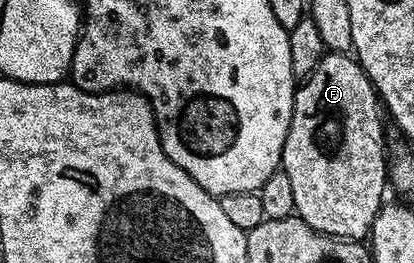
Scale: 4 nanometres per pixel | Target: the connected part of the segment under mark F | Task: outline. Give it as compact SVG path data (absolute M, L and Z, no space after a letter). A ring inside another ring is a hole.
M329 52L321 57L315 70L293 93L293 113L283 142L280 167L291 178L295 193L295 212L307 226L325 236L340 236L360 241L370 235L387 188L385 128L381 125L383 108L369 76L352 55Z

